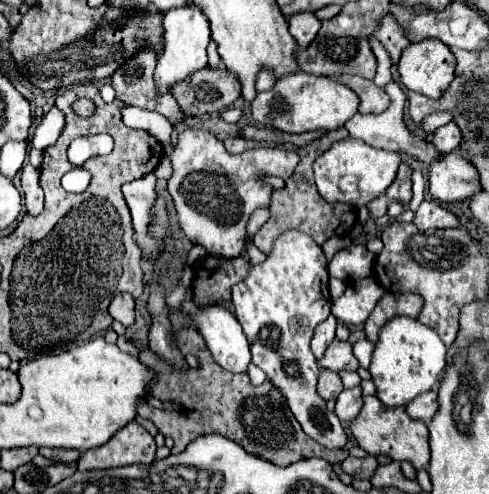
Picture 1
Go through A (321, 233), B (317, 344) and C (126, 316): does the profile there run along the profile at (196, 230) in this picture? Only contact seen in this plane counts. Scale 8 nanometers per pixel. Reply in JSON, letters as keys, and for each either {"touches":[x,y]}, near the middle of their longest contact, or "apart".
{"A":{"touches":[296,165]},"B":"apart","C":"apart"}

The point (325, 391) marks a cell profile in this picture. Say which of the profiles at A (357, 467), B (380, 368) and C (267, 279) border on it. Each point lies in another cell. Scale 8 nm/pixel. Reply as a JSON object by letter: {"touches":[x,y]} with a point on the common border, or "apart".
{"A":"apart","B":"apart","C":{"touches":[318,391]}}

